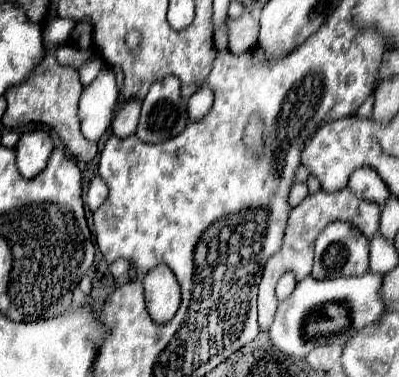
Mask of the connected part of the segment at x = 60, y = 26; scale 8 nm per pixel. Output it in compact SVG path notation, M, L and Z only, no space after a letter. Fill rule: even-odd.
M55 17L51 23L47 23L42 29L43 43L54 45L67 42L73 27L75 27L73 19Z

